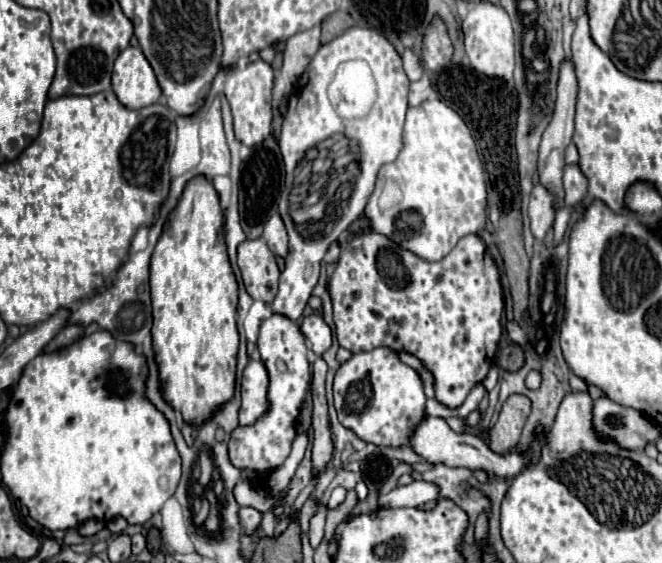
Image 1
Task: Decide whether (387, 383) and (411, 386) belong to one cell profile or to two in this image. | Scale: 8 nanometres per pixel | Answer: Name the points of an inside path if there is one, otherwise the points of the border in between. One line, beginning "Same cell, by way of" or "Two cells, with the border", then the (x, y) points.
Same cell, by way of (399, 378)

